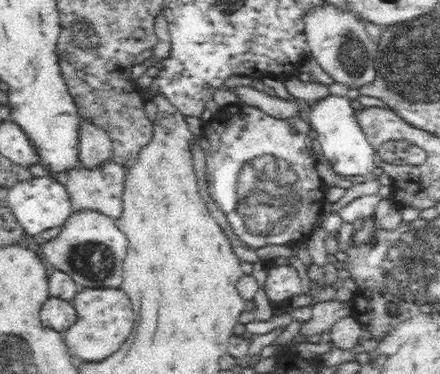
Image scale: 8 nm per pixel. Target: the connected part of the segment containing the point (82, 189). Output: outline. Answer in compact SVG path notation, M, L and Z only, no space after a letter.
M108 161L106 165L98 169L74 169L70 171L63 179L65 188L70 197L72 214L85 212L98 212L104 216L114 218L115 220L122 216L124 212L123 196L127 177L127 168L114 161Z

